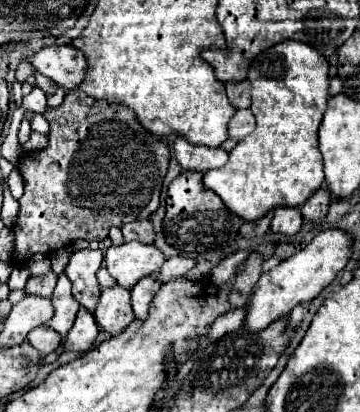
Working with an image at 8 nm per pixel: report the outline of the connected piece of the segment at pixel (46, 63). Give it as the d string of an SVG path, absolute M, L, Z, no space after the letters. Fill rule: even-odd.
M49 45L39 49L29 57L29 63L37 73L53 79L59 87L73 89L83 81L85 75L85 57L81 51L69 45Z

